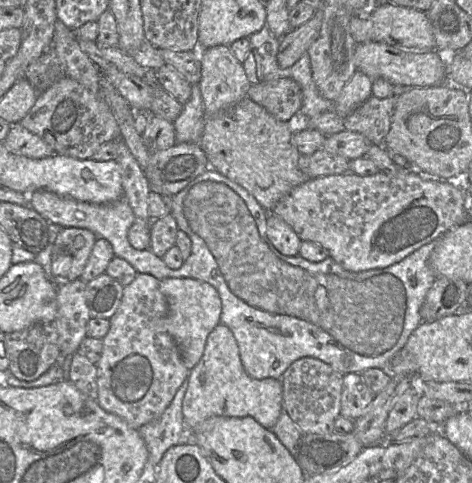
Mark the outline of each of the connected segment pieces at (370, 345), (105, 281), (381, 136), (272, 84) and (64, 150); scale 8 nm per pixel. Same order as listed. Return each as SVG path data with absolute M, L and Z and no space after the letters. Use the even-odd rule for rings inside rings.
M213 168L207 169L171 196L170 213L178 228L187 233L192 242L190 256L178 269L169 268L150 249L139 250L130 244L128 231L136 216L124 196L113 202L97 204L37 190L29 194L29 205L49 222L62 227L85 228L97 237L105 238L112 245L115 256L129 262L137 273L150 274L159 280L194 278L212 285L221 299L220 323L233 333L242 366L253 379L280 380L286 369L303 357L319 359L342 375L361 374L369 368L389 371L391 359L422 323L420 308L427 292L439 277L430 264L437 240L423 245L393 265L362 272L347 271L329 256L321 262L311 262L299 255L285 256L276 250L267 237L269 213L245 188Z
M106 273L100 274L86 285L86 302L91 318L107 318L116 312L124 286Z
M394 95L387 98L370 96L345 118L344 127L348 131L362 134L372 144L384 146L395 104Z
M288 77L251 84L247 97L282 122L289 121L302 105L301 87Z
M68 76L38 93L35 104L19 124L42 138L57 154L77 159L91 159L102 143L121 138L106 101Z

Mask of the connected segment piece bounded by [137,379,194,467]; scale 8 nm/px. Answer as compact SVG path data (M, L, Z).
M188 379L182 383L169 406L158 419L137 429L148 451L145 466L150 464L158 467L163 455L172 446L194 443L192 439L187 440L189 429L185 426L182 414L182 402L187 387Z

